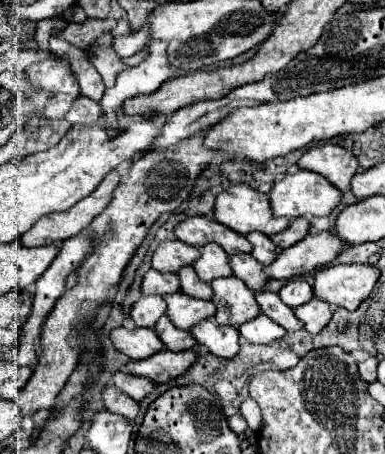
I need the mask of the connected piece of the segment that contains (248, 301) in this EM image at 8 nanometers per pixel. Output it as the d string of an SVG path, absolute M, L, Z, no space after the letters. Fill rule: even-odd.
M215 278L209 286L213 288L211 302L215 302L217 308L213 316L217 324L241 326L261 312L255 302L255 294L239 278Z

